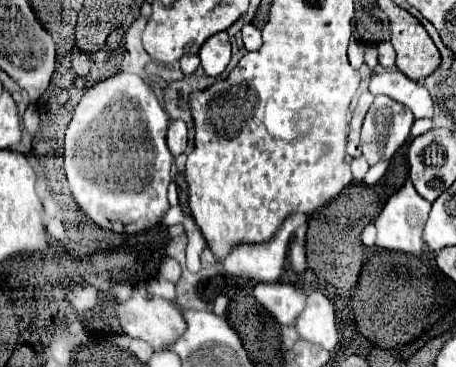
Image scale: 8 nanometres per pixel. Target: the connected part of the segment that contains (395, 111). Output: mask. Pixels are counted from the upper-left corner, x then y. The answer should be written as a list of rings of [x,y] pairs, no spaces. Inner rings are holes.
[[[383,95],[375,97],[361,129],[363,157],[367,163],[375,165],[381,159],[391,159],[409,137],[413,121],[413,113],[403,109],[403,105],[397,101],[391,101]]]

